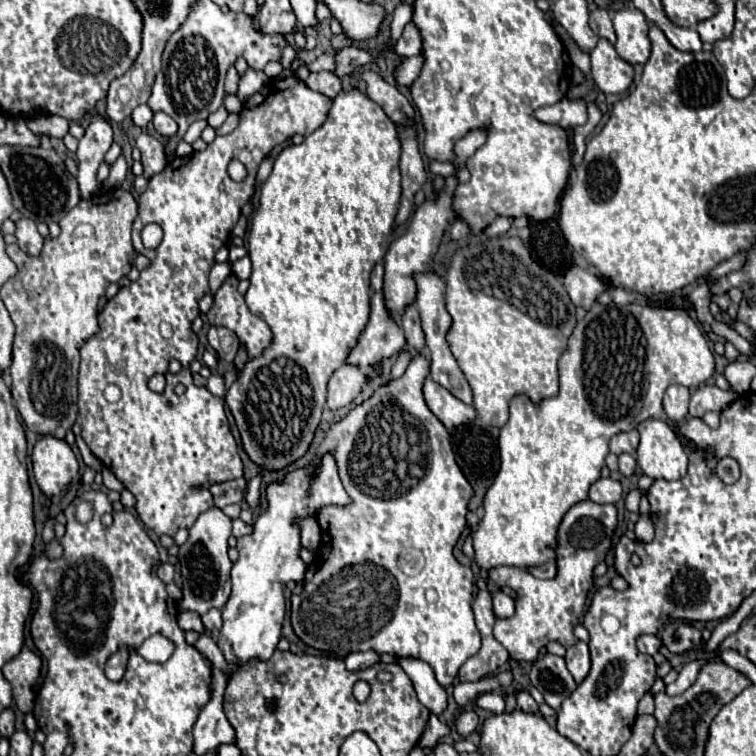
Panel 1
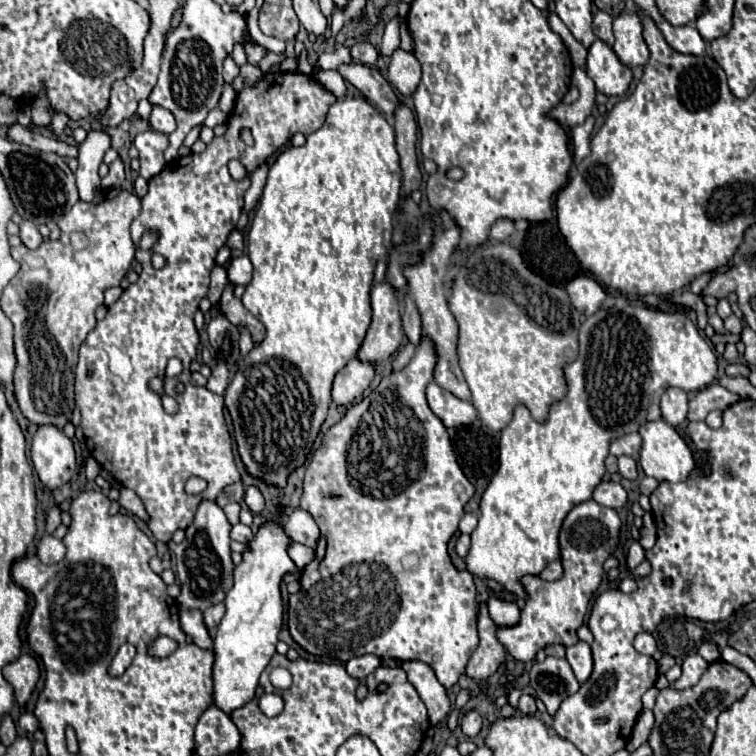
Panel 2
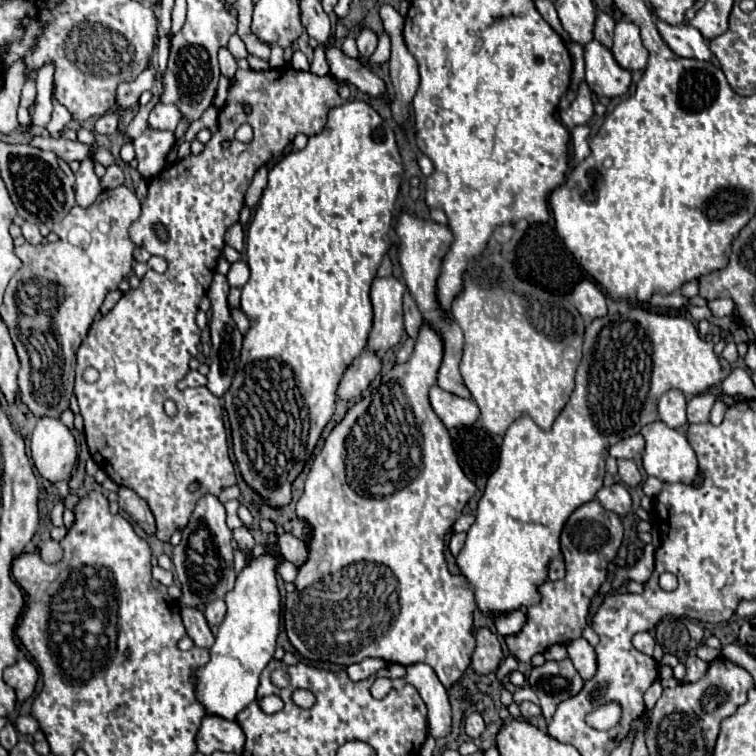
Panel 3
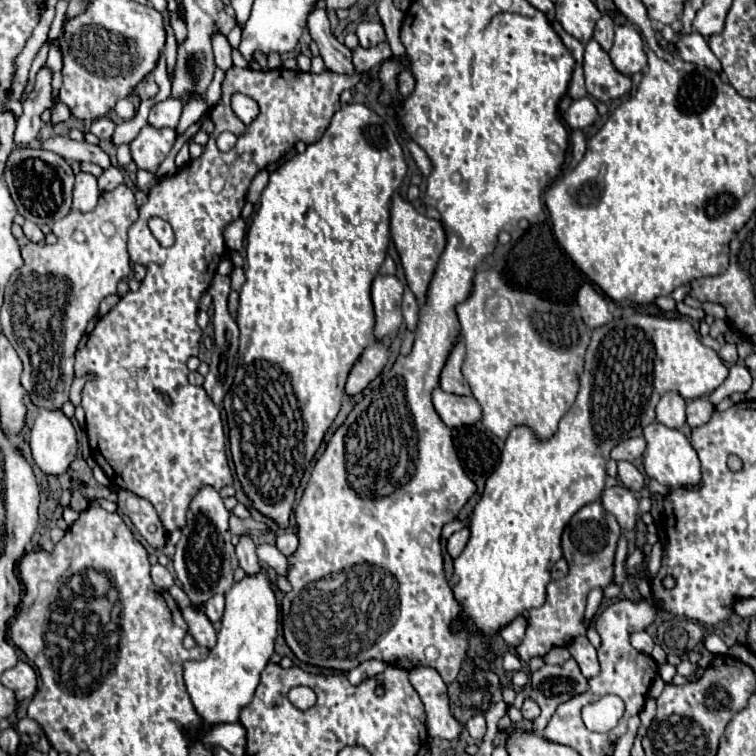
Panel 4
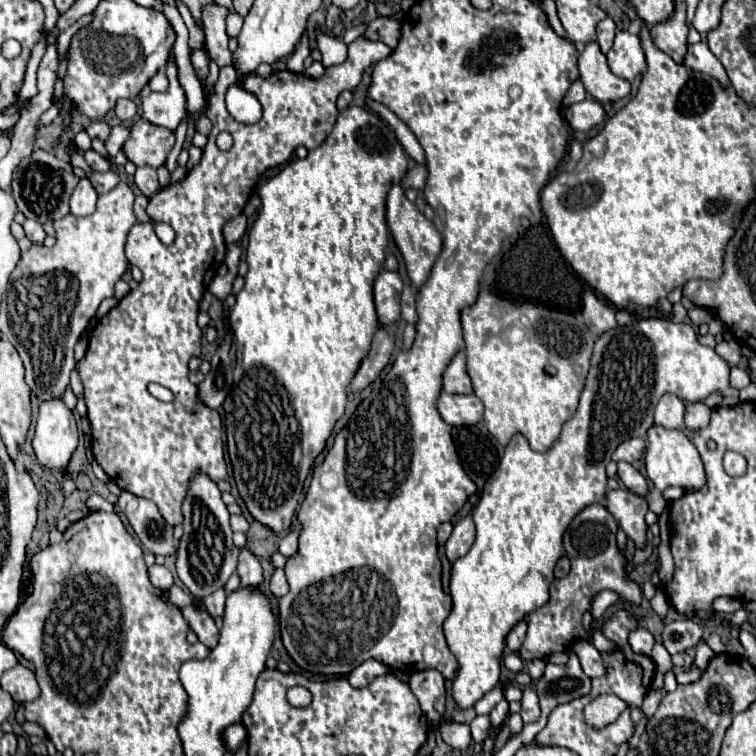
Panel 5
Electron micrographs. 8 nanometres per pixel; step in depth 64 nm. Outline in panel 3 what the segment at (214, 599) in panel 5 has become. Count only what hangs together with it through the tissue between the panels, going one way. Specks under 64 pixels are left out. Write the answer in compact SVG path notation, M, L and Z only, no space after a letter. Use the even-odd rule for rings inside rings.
M214 600L214 602L210 602L210 604L204 608L204 616L206 616L210 628L218 626L218 624L222 622L224 614L226 614L226 604L224 604L224 600Z

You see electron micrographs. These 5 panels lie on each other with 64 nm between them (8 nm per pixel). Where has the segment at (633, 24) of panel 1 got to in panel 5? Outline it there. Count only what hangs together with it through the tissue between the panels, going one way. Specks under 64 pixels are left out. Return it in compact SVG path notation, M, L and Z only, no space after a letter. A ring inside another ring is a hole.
M628 30L616 32L614 46L606 54L606 58L610 70L624 80L634 80L646 68L646 58L640 38L636 34L630 34Z

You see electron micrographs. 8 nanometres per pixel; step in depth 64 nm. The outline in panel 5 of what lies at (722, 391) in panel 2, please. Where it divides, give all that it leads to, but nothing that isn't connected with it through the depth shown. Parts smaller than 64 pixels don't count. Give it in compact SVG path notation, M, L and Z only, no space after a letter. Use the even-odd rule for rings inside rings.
M688 402L684 424L688 430L700 430L710 422L710 408L704 402Z

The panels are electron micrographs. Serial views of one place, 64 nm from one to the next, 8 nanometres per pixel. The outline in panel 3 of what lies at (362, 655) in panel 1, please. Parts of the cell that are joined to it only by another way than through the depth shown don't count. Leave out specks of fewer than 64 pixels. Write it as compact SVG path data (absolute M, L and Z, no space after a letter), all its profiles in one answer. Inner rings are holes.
M366 658L366 660L362 660L362 662L350 664L350 666L346 668L346 672L348 672L350 680L358 682L358 680L366 680L366 678L374 676L374 674L376 674L380 668L384 668L384 666L386 666L384 660L378 660L378 658Z

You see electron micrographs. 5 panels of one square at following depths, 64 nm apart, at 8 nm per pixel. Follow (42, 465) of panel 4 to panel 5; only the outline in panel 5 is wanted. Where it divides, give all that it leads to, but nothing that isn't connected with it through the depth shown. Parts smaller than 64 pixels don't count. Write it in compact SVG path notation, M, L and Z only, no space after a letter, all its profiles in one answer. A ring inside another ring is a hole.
M62 400L42 402L32 440L32 448L40 466L64 470L77 445L78 429L74 414L64 406Z

